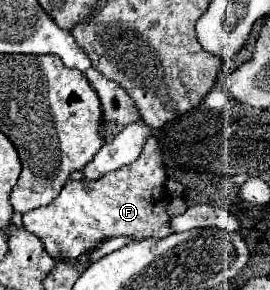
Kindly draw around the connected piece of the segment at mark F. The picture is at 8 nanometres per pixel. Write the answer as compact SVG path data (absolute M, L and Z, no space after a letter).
M150 136L134 164L122 166L96 182L66 182L52 204L26 212L22 222L42 240L44 250L52 258L78 258L114 236L128 236L136 242L146 238L166 238L172 230L170 216L166 212L170 192L164 190L164 182L166 170L162 152L158 140Z

